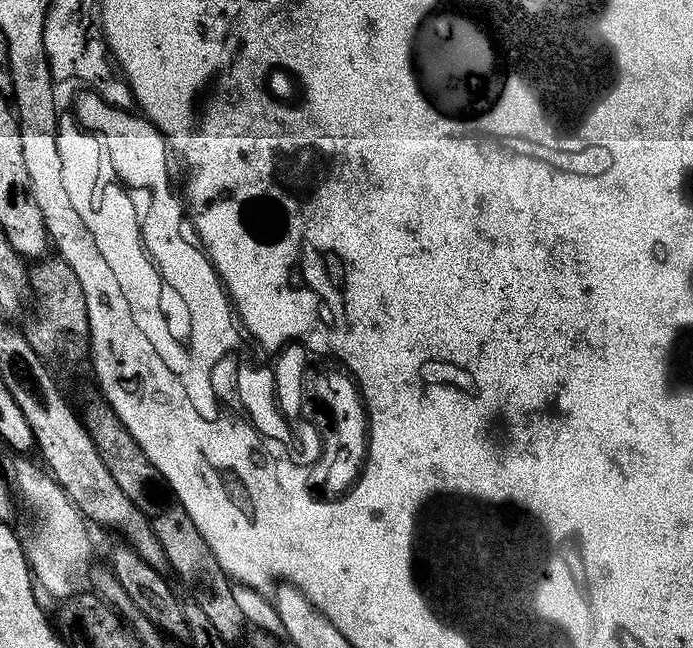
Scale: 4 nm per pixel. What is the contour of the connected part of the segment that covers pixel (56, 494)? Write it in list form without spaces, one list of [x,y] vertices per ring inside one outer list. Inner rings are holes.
[[[24,456],[16,460],[16,467],[12,470],[13,485],[38,516],[38,528],[23,539],[24,553],[35,585],[58,602],[91,591],[94,586],[90,576],[94,546],[86,528],[87,521],[43,467],[38,468]]]

